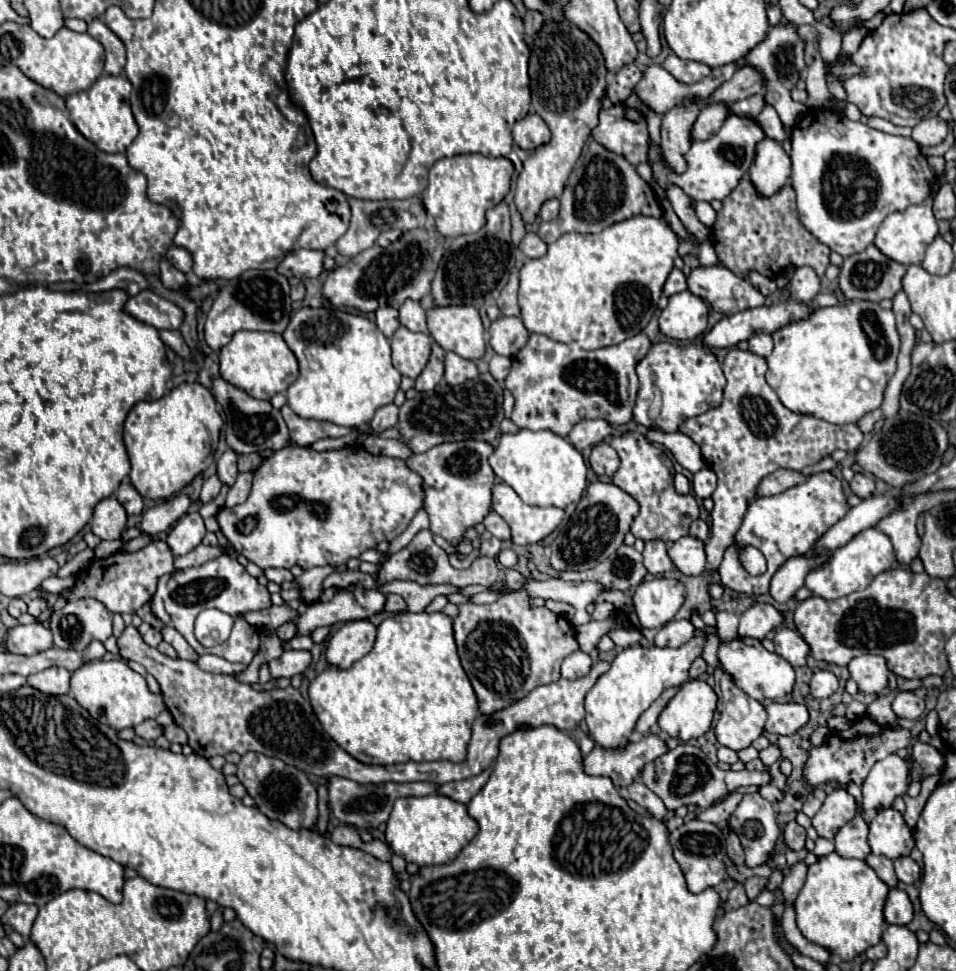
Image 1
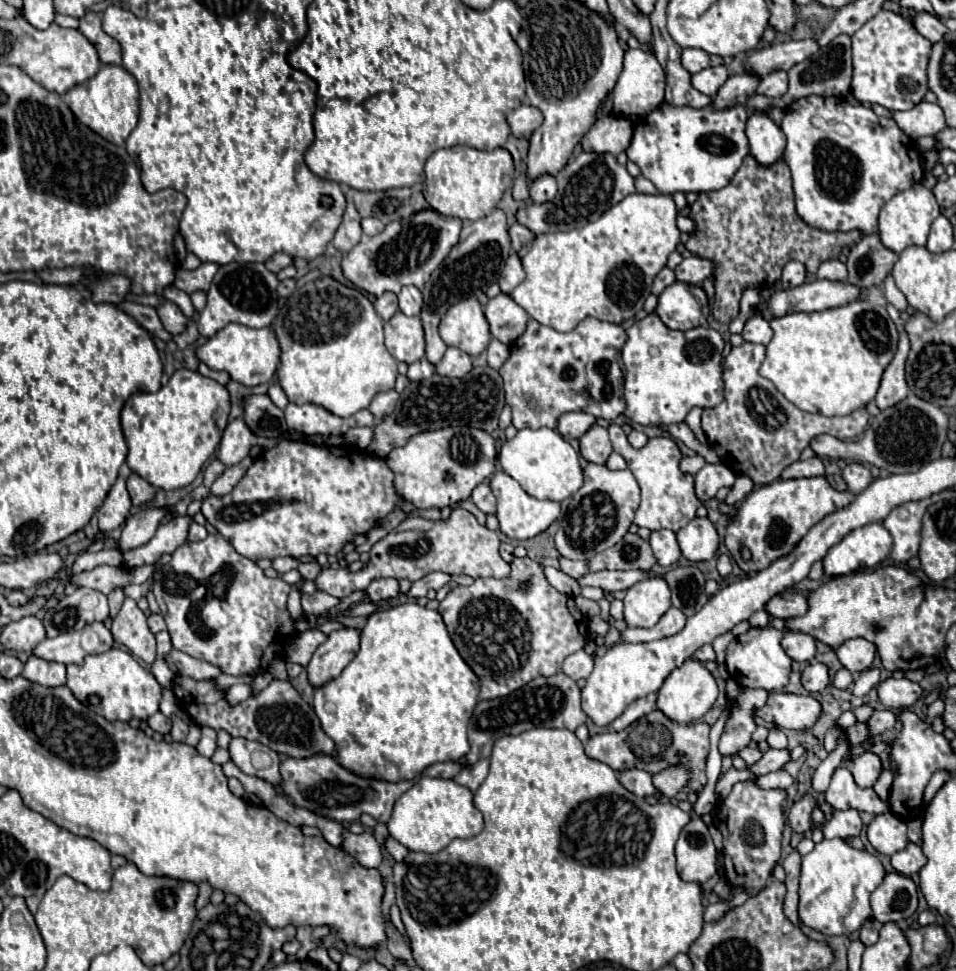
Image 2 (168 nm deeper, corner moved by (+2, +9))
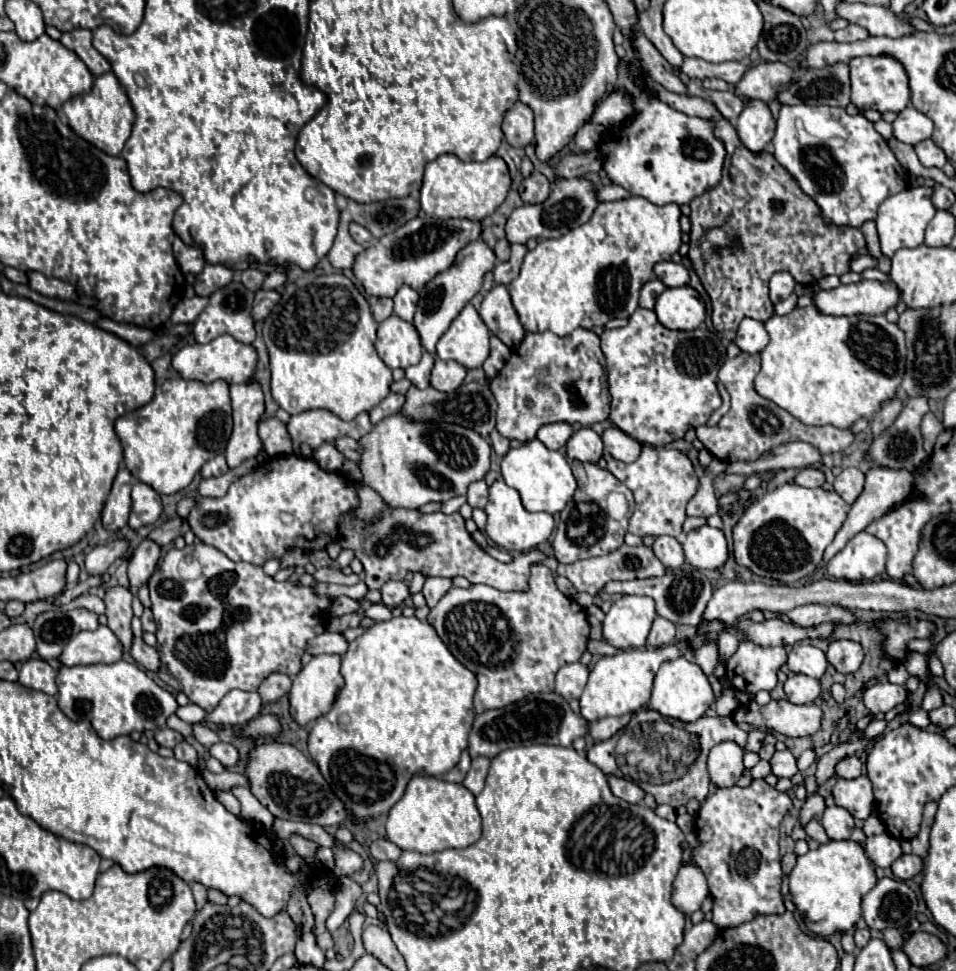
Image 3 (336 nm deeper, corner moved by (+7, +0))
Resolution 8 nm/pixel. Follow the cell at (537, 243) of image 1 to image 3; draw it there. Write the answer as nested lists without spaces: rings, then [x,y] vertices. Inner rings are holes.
[[[506,238],[498,240],[496,246],[494,246],[494,254],[496,254],[498,262],[506,262],[510,258],[510,242]]]

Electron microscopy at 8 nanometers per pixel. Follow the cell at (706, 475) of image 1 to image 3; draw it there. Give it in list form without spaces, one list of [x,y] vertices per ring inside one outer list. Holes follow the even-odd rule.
[[[718,458],[712,460],[712,464],[708,466],[708,470],[700,476],[700,488],[696,492],[696,496],[688,502],[686,506],[686,516],[712,516],[712,514],[718,514],[718,500],[716,500],[716,494],[714,494],[714,476],[718,472],[724,472],[726,470],[726,464],[720,462]]]

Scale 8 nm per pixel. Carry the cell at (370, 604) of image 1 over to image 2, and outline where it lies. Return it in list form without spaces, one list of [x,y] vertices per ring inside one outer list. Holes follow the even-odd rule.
[[[377,579],[365,589],[365,595],[371,603],[379,603],[383,599],[397,597],[399,595],[399,583],[397,583],[397,579]]]

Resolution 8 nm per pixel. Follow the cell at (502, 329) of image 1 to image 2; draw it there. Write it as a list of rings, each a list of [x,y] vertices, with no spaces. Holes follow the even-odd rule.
[[[503,293],[489,299],[483,313],[489,321],[491,335],[505,345],[511,345],[525,331],[529,319],[529,315],[509,295]]]

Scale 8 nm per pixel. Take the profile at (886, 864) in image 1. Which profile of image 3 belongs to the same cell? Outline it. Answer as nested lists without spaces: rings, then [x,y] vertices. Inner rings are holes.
[[[818,820],[808,822],[808,824],[804,826],[804,830],[806,830],[806,834],[808,834],[810,838],[814,838],[814,840],[818,840],[818,842],[828,842],[828,836],[826,836],[826,832],[824,832],[824,828],[820,826]]]

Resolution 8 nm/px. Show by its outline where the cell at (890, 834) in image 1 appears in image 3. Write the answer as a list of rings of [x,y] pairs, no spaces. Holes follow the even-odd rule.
[[[882,832],[878,836],[870,836],[864,846],[868,858],[874,862],[874,866],[888,868],[896,858],[902,856],[900,842],[892,838],[888,832]]]

